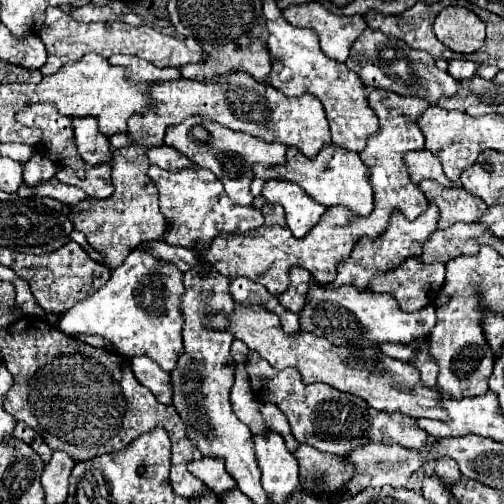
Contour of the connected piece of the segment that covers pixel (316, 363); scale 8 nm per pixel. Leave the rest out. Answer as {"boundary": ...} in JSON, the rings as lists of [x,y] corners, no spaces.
{"boundary":[[[235,306],[233,314],[229,316],[229,332],[243,340],[249,350],[255,350],[259,356],[263,356],[275,370],[283,368],[297,368],[305,384],[323,382],[329,384],[341,392],[355,394],[363,398],[371,408],[383,410],[383,412],[401,412],[411,418],[447,418],[445,410],[437,406],[439,394],[435,388],[427,388],[417,378],[417,370],[413,366],[393,360],[385,356],[381,350],[371,348],[341,348],[329,344],[323,336],[313,336],[309,332],[289,336],[283,332],[279,318],[261,308],[261,306]]]}

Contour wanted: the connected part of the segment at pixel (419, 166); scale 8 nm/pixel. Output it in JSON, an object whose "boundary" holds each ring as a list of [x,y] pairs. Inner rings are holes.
{"boundary":[[[429,150],[409,152],[409,154],[405,156],[405,162],[407,162],[407,166],[409,166],[409,172],[411,172],[411,178],[413,178],[415,184],[419,184],[423,178],[433,178],[433,180],[437,180],[437,182],[441,182],[441,184],[453,186],[451,182],[447,182],[439,158],[433,156]]]}

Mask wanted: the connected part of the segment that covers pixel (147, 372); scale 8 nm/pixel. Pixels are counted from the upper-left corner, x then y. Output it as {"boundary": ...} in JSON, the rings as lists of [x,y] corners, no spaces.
{"boundary":[[[135,356],[131,360],[131,370],[133,370],[135,378],[143,386],[147,386],[161,404],[171,404],[173,388],[169,386],[169,374],[163,372],[155,360],[151,360],[147,356]]]}

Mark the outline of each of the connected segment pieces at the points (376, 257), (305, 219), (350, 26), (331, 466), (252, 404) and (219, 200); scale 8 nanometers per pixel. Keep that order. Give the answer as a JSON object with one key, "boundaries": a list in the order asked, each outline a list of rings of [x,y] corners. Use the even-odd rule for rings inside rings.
{"boundaries":[[[[429,204],[429,210],[413,222],[407,220],[401,212],[393,212],[393,218],[389,220],[389,228],[385,230],[385,234],[381,234],[381,238],[375,238],[375,240],[361,238],[359,244],[353,248],[351,256],[345,262],[341,262],[341,266],[337,270],[337,278],[341,282],[337,282],[335,288],[343,286],[343,284],[351,284],[351,286],[357,286],[359,290],[369,290],[369,282],[373,276],[395,270],[409,256],[421,256],[425,240],[437,228],[435,224],[437,224],[437,206],[433,206],[433,204]]],[[[271,180],[263,188],[263,196],[267,202],[277,202],[285,208],[287,226],[295,238],[303,238],[327,210],[321,204],[313,202],[313,198],[309,198],[293,182]]],[[[321,2],[289,6],[283,10],[283,18],[297,28],[307,28],[309,24],[309,28],[319,36],[321,50],[337,62],[347,60],[351,44],[361,34],[361,30],[367,28],[363,16],[339,16],[325,8]]],[[[299,444],[295,458],[301,468],[299,476],[303,492],[325,502],[333,502],[335,494],[355,476],[355,466],[347,458],[319,452],[307,444]]],[[[237,362],[235,366],[235,384],[231,390],[231,404],[237,418],[249,426],[253,436],[267,432],[267,426],[261,418],[259,402],[253,398],[253,392],[249,386],[249,374],[245,370],[245,362]]],[[[155,164],[149,166],[147,176],[155,182],[159,190],[159,204],[161,212],[167,218],[169,232],[165,234],[165,242],[171,246],[183,246],[187,250],[193,250],[195,254],[203,254],[215,236],[219,234],[237,234],[237,232],[249,232],[264,224],[264,216],[261,210],[253,206],[239,206],[235,204],[223,190],[217,176],[213,176],[205,168],[183,168],[177,172],[163,170]]]]}

